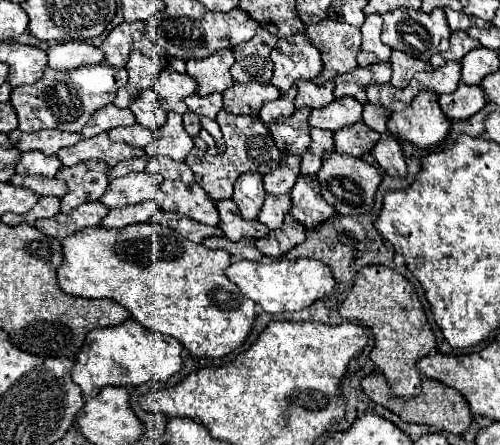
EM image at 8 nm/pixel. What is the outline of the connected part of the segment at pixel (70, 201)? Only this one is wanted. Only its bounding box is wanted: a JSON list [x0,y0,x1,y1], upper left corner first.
[56,160,110,212]

